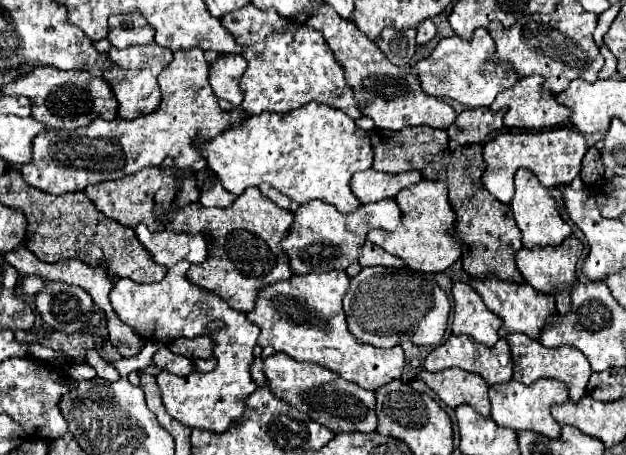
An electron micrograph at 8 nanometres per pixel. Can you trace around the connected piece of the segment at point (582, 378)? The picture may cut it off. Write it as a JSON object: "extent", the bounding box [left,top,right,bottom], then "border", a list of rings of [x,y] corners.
{"extent":[506,334,592,402],"border":[[[512,334],[506,336],[510,350],[512,350],[512,362],[514,362],[514,380],[522,382],[522,384],[534,384],[540,378],[554,378],[566,384],[566,388],[570,390],[570,400],[578,402],[584,394],[586,394],[586,384],[588,378],[592,374],[588,360],[582,356],[582,352],[578,348],[572,346],[564,346],[564,348],[544,348],[538,340],[532,340],[524,334]]]}

